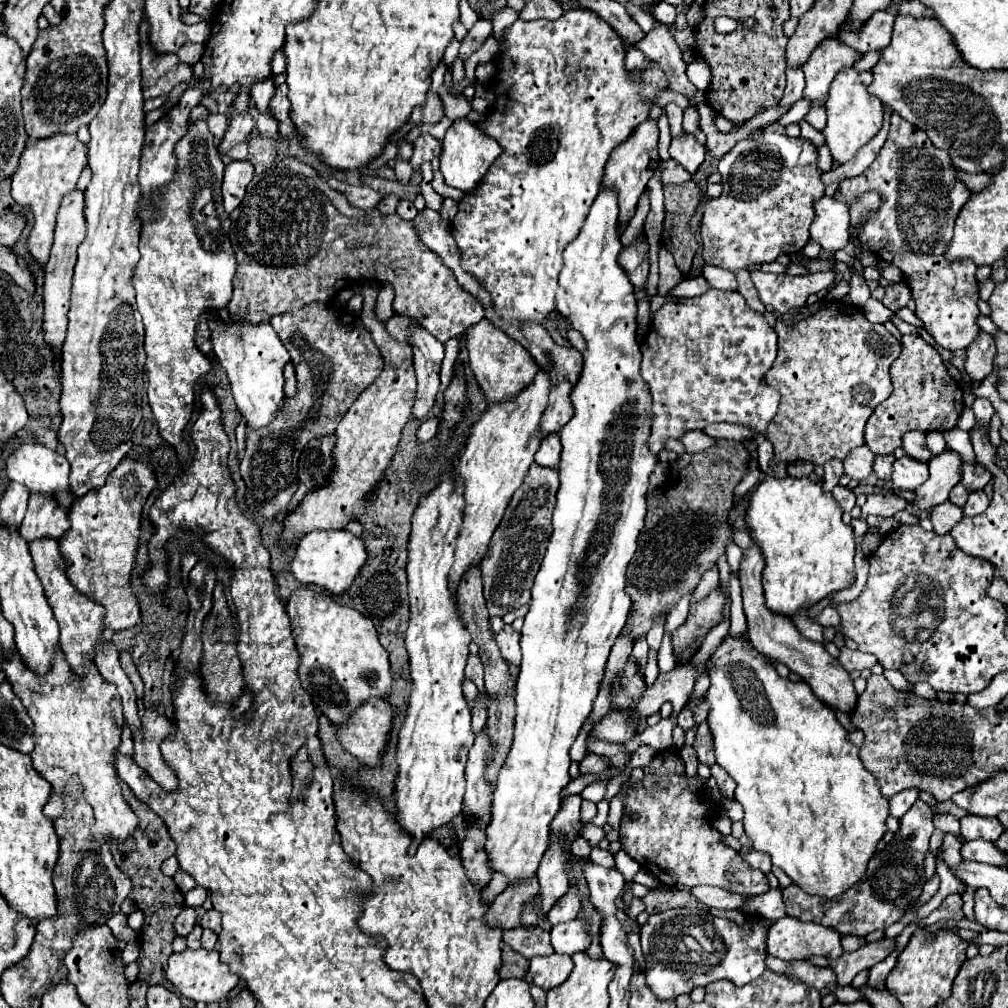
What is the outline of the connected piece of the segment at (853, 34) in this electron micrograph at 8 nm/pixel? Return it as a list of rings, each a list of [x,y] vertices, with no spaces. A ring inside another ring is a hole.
[[[876,11],[868,21],[862,23],[858,31],[854,31],[848,23],[840,25],[840,43],[846,43],[848,47],[856,49],[858,53],[866,51],[878,51],[890,43],[892,37],[892,25],[894,15],[886,11]]]

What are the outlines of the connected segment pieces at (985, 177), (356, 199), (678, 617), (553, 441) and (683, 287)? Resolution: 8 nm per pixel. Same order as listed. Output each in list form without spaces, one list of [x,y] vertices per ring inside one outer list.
[[[958,171],[958,173],[956,173],[956,177],[966,185],[966,189],[968,189],[970,193],[980,193],[980,191],[982,191],[982,189],[986,189],[986,187],[988,187],[988,183],[994,179],[994,175],[990,175],[990,173],[968,175],[968,173],[964,173],[964,171]]]
[[[332,177],[328,183],[330,183],[332,189],[344,193],[354,207],[360,207],[360,209],[364,209],[364,211],[374,211],[374,209],[378,207],[378,203],[382,201],[382,195],[376,193],[374,189],[370,189],[370,187],[350,185],[350,183],[346,183],[346,181],[338,181],[336,177]]]
[[[690,595],[688,599],[682,599],[676,607],[676,611],[672,611],[672,615],[666,619],[666,625],[664,625],[664,631],[668,635],[672,635],[678,627],[682,627],[686,623],[686,617],[688,617],[688,605],[690,605]]]
[[[552,433],[542,441],[542,445],[536,453],[536,463],[542,467],[556,467],[560,463],[560,453],[562,453],[560,435]]]
[[[701,275],[685,279],[670,291],[670,295],[677,298],[692,298],[706,292],[708,289],[709,284]]]

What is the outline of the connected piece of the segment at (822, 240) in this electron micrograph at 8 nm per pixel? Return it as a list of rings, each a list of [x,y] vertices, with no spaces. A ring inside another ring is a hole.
[[[822,197],[814,203],[814,209],[816,209],[816,219],[810,227],[810,239],[822,245],[822,249],[832,253],[844,249],[850,239],[848,237],[848,225],[850,225],[848,205],[838,199]]]

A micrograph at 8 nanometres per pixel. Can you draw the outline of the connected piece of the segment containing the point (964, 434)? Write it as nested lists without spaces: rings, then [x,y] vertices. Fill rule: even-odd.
[[[954,427],[954,429],[950,429],[950,431],[944,431],[944,439],[946,439],[946,445],[948,445],[950,449],[958,451],[964,461],[976,463],[974,449],[972,449],[970,439],[968,439],[968,431],[962,431],[962,429]]]

